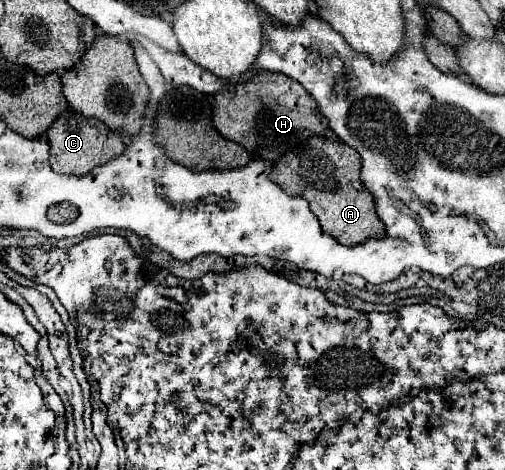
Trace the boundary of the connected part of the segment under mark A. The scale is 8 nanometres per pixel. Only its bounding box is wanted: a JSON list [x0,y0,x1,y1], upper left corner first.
[271,136,385,246]

